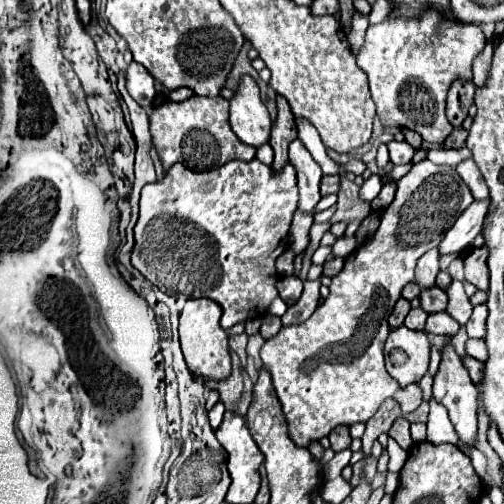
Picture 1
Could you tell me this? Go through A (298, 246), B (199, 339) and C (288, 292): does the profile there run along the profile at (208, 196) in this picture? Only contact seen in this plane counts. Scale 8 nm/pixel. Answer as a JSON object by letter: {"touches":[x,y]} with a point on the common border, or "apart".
{"A":{"touches":[290,228]},"B":{"touches":[218,304]},"C":{"touches":[277,286]}}

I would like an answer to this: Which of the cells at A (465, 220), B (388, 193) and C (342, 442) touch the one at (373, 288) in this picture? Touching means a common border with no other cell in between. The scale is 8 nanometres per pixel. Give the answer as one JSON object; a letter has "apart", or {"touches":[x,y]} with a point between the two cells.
{"A":{"touches":[454,223]},"B":{"touches":[393,199]},"C":{"touches":[337,426]}}

